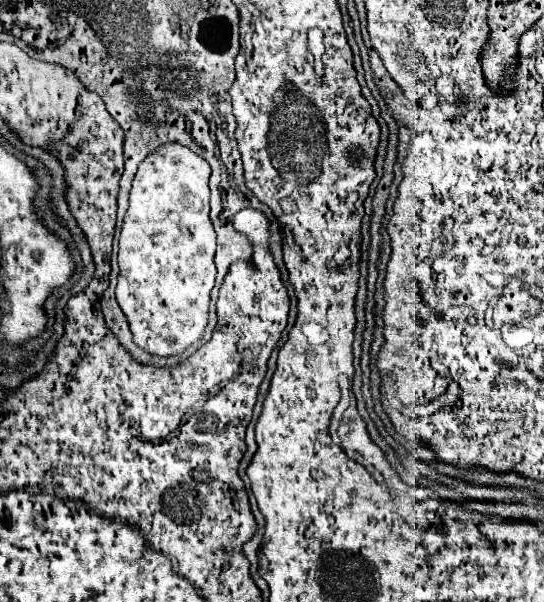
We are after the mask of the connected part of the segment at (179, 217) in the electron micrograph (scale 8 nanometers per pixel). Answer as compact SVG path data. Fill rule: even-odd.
M166 144L150 154L138 168L130 192L130 208L122 222L118 264L120 276L116 286L116 300L128 318L132 340L136 346L152 356L180 356L196 344L208 324L210 292L214 288L216 266L216 234L206 212L206 188L210 166L198 154L182 144Z

